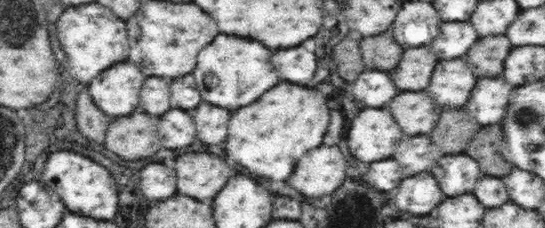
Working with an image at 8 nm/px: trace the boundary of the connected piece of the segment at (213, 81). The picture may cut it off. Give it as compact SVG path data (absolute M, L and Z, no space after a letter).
M219 34L199 52L193 76L203 100L227 110L237 110L255 102L265 90L279 82L277 70L271 64L271 50L267 50L261 42L251 42L251 38L235 38L227 34Z

